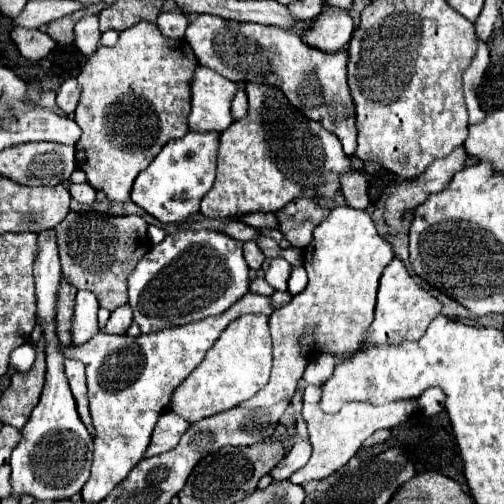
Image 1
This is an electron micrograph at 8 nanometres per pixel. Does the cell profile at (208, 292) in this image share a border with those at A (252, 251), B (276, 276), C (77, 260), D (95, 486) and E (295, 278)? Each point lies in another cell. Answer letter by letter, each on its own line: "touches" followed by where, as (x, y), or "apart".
A: touches (244, 257)
B: apart
C: touches (133, 270)
D: touches (197, 320)
E: apart

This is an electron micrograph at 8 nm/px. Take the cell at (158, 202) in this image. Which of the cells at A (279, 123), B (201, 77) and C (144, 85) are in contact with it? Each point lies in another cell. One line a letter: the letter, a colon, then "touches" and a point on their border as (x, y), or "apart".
A: touches (215, 174)
B: touches (205, 131)
C: touches (153, 160)

